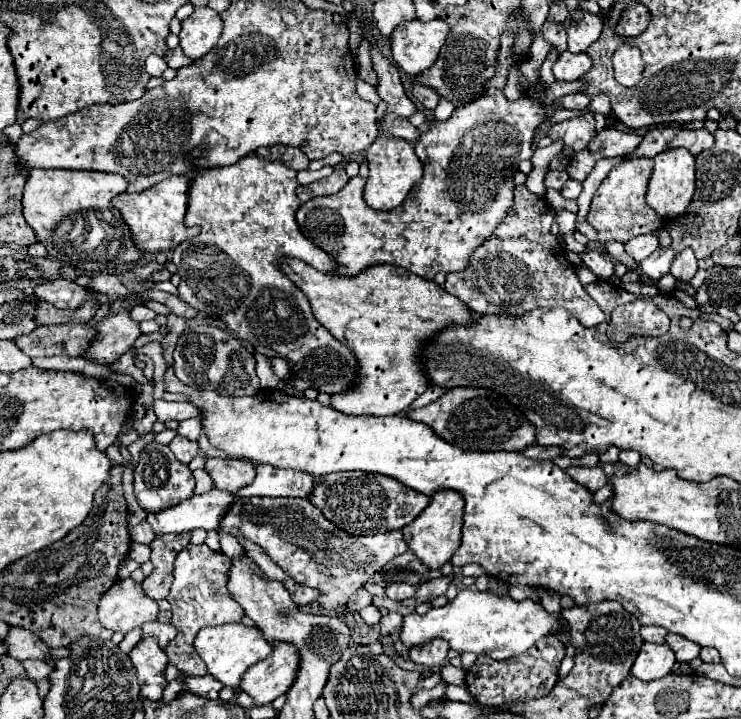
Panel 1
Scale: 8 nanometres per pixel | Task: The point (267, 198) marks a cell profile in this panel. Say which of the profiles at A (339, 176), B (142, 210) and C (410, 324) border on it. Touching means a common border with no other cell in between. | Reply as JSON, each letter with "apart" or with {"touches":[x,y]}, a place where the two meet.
{"A":{"touches":[297,195]},"B":{"touches":[185,222]},"C":{"touches":[315,316]}}

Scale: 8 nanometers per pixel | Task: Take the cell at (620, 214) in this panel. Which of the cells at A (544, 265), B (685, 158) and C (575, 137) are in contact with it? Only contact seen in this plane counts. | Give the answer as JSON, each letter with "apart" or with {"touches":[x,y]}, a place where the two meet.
{"A":"apart","B":{"touches":[646,193]},"C":"apart"}

